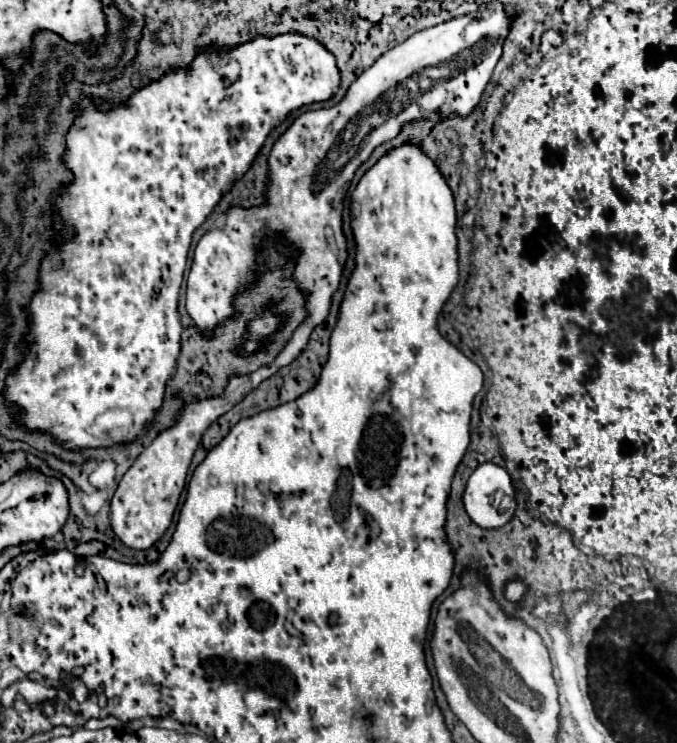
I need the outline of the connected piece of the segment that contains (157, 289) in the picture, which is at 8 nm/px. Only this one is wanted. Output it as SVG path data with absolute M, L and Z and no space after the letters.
M287 33L277 35L275 39L269 37L255 37L251 43L239 45L239 49L231 49L233 59L241 65L241 75L233 85L227 85L221 81L221 77L215 73L213 67L209 67L205 57L199 57L191 69L177 69L167 75L163 75L159 81L153 81L151 85L139 89L135 95L131 95L125 103L119 107L103 113L97 109L97 103L91 99L83 101L83 109L77 115L73 127L67 133L67 165L75 173L75 181L63 191L63 195L55 195L55 207L63 219L63 225L71 225L77 235L69 241L63 241L51 255L43 259L41 267L41 291L31 301L31 335L27 341L31 343L29 355L23 361L23 365L7 377L7 389L5 397L17 405L23 407L23 423L27 423L29 429L51 429L59 441L67 449L79 449L79 447L99 447L103 445L101 439L87 433L87 427L91 427L97 419L97 415L105 413L113 407L123 407L133 411L135 427L129 441L133 441L137 435L141 435L147 425L153 421L155 411L163 403L165 383L167 377L171 377L171 369L175 369L175 357L179 357L179 287L183 281L183 271L187 265L187 251L191 245L193 231L211 215L219 199L231 189L233 181L243 177L243 173L251 167L255 155L263 147L263 141L267 133L277 127L293 109L299 109L303 105L319 103L331 99L331 95L339 89L339 69L335 65L335 57L323 49L313 37L305 37L299 33Z

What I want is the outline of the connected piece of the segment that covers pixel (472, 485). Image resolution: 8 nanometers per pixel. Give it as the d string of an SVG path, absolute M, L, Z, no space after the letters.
M481 463L467 479L467 485L463 491L463 505L465 505L467 515L483 529L495 529L495 527L505 525L513 517L515 507L517 507L515 487L511 483L509 473L495 463Z

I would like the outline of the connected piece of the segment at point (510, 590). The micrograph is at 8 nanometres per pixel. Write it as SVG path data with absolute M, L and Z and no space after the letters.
M509 581L507 585L505 585L505 593L507 593L507 597L511 599L511 601L519 601L521 597L523 597L523 593L525 593L525 585L521 583L521 581Z

